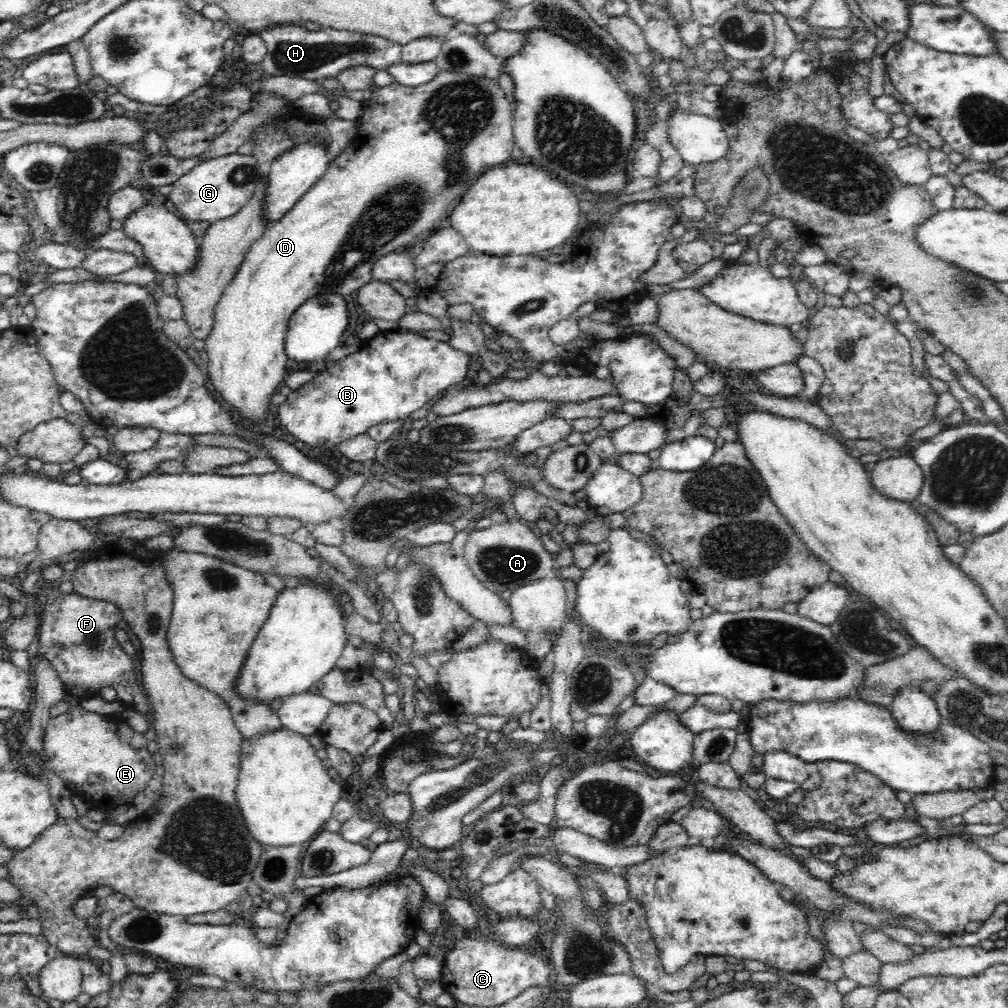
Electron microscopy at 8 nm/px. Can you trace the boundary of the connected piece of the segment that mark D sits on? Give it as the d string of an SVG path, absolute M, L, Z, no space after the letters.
M439 69L439 74L430 83L420 86L411 87L393 81L384 87L377 87L374 84L369 89L372 90L372 97L364 99L362 102L364 110L362 116L355 120L357 131L356 136L352 138L352 142L331 160L328 170L316 182L316 185L312 186L311 191L306 192L300 202L279 223L272 224L271 227L268 226L260 239L252 244L244 261L241 262L240 268L237 268L232 280L225 285L224 292L215 306L213 330L204 340L206 352L203 355L207 362L210 362L210 366L207 368L208 374L210 374L210 382L218 390L220 398L236 410L238 420L244 418L252 426L260 424L260 420L266 418L266 408L268 408L270 396L276 394L276 388L284 380L286 362L289 359L285 351L285 338L289 321L297 310L297 306L302 301L308 300L309 297L318 296L318 294L325 291L335 291L348 296L373 280L372 265L378 263L382 256L396 253L396 250L402 246L410 246L418 238L418 234L434 231L435 226L440 222L440 218L448 212L450 204L460 200L460 196L468 190L472 180L476 180L476 176L486 172L490 166L504 164L510 158L510 152L516 145L513 133L512 103L508 101L506 92L499 87L497 80L488 80L484 77L478 78L478 76L466 73Z

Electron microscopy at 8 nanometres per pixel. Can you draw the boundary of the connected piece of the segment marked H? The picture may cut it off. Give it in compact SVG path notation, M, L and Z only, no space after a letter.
M282 24L274 28L264 29L258 32L267 46L266 56L262 59L261 68L263 74L270 77L293 76L310 80L323 80L335 77L339 72L352 67L372 67L376 70L386 70L390 66L400 62L402 45L391 40L364 33L349 30L340 30L330 27L321 27L318 31L310 31L300 24Z

